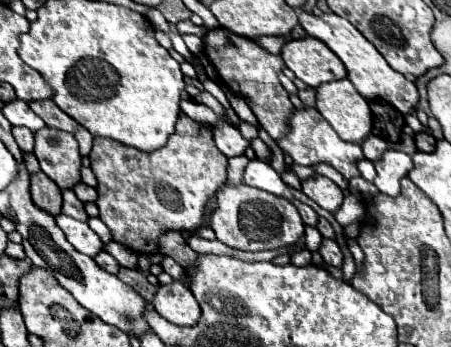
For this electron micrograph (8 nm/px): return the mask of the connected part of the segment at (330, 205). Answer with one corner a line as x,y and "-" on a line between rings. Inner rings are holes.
315,174
307,180
303,180
301,188
313,202
317,202
321,208
325,208
329,212
339,210
339,206
343,202
343,190
333,180
325,178
321,174

